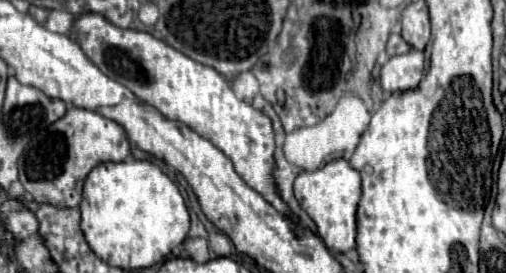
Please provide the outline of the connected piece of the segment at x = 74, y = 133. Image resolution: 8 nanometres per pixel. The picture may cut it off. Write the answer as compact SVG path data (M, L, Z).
M71 107L65 117L49 125L41 139L25 147L19 157L19 181L35 201L57 207L79 207L83 183L91 169L101 163L119 163L127 157L131 157L131 143L119 123L95 111Z

